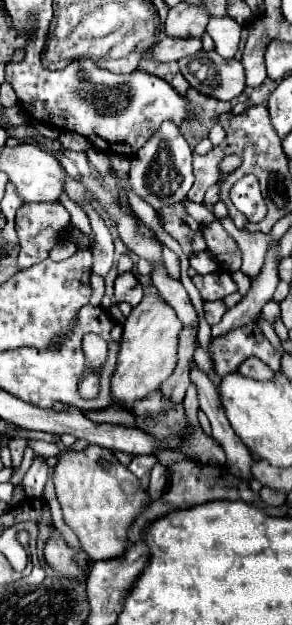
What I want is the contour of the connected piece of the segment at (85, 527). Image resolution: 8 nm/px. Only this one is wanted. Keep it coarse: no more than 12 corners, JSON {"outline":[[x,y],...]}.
{"outline":[[65,450],[63,520],[89,558],[123,554],[149,502],[111,450]]}

